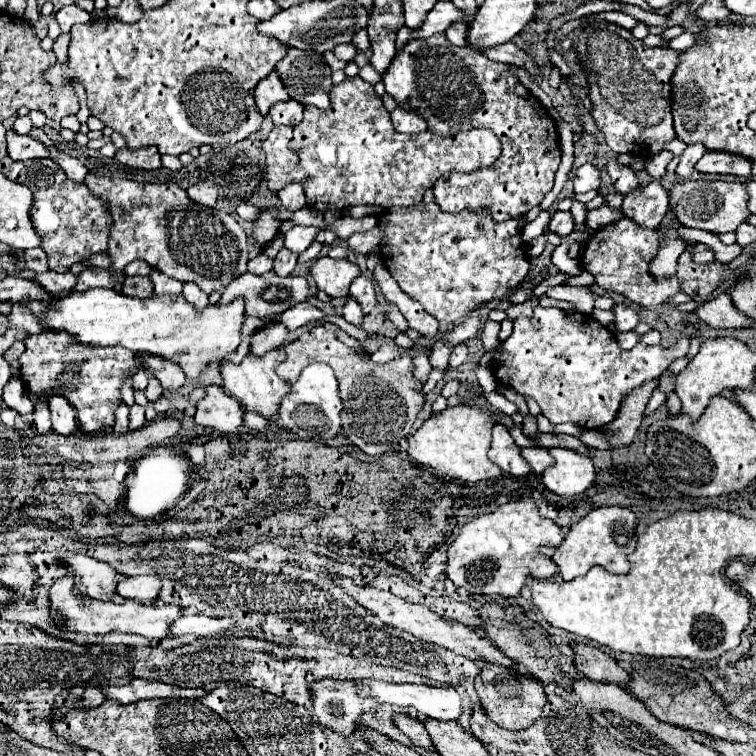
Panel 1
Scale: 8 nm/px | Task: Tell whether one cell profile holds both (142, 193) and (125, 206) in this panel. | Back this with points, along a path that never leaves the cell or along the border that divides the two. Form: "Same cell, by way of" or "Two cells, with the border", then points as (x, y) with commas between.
Same cell, by way of (128, 192)

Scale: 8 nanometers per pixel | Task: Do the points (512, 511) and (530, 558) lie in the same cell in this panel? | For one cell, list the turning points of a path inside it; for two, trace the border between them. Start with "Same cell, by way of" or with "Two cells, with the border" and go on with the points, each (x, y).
Same cell, by way of (523, 547)

